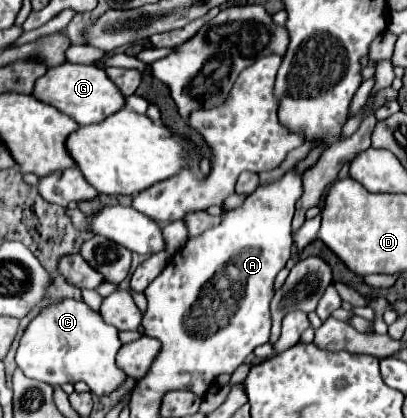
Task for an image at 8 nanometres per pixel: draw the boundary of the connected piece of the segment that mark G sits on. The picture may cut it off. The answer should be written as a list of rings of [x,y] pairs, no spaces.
[[[67,60],[59,66],[51,66],[43,76],[35,80],[33,96],[49,106],[55,106],[59,112],[71,116],[79,126],[97,124],[105,120],[109,114],[121,110],[125,104],[125,96],[117,90],[117,86],[113,86],[113,82],[109,82],[105,70],[93,64],[71,64]]]

